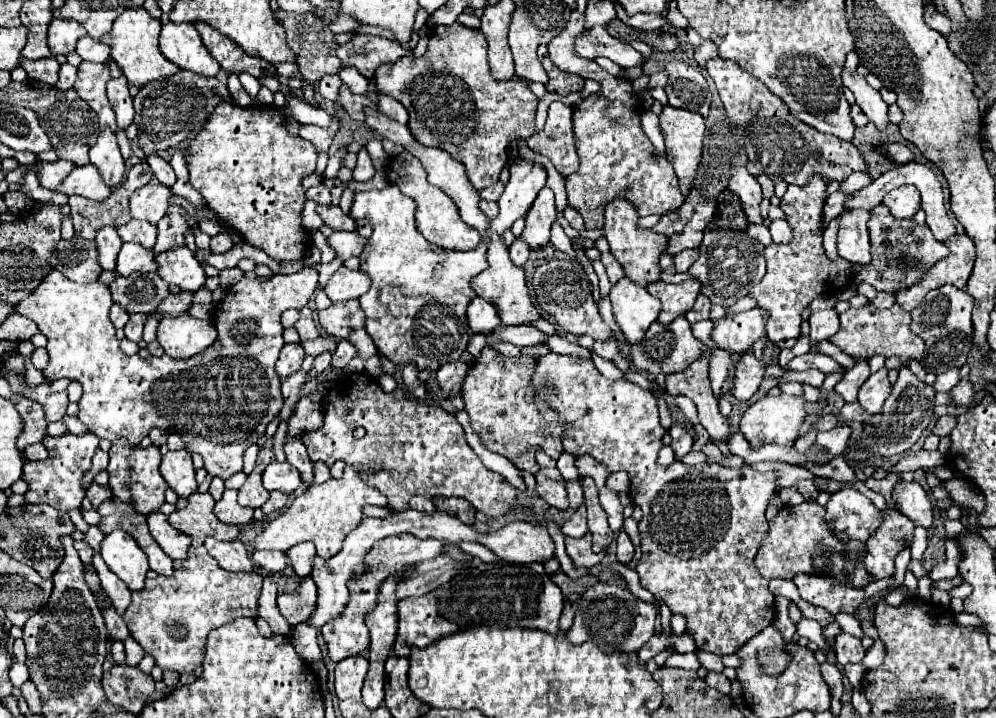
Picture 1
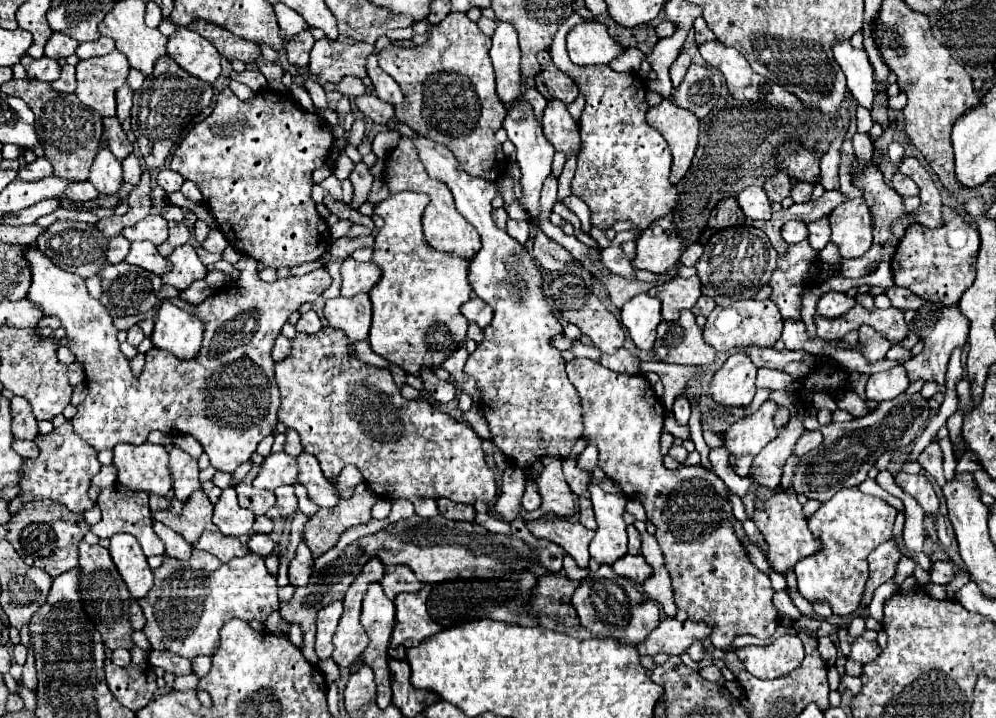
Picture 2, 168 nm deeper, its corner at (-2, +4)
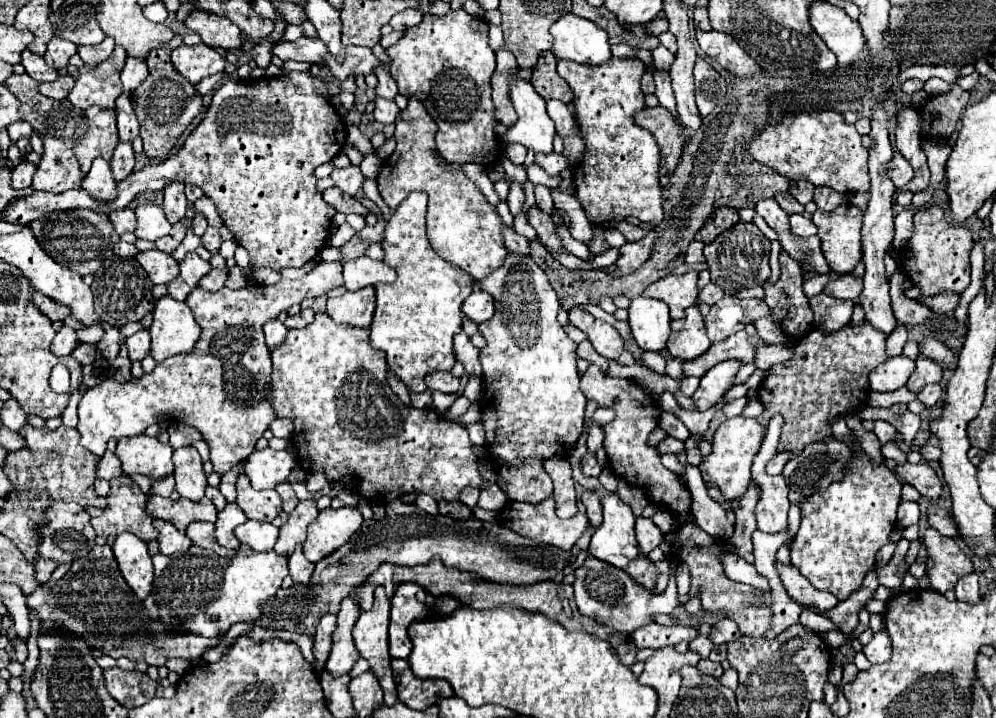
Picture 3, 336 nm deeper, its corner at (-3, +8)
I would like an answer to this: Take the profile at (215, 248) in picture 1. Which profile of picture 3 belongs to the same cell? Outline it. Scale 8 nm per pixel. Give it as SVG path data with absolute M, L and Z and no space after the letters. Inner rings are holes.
M210 226L210 228L204 232L204 236L202 236L202 246L204 246L208 252L216 254L216 252L220 250L220 244L222 244L222 240L220 240L218 230Z

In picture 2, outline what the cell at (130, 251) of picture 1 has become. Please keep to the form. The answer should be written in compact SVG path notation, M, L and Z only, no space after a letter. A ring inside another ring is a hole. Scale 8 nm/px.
M145 240L143 242L131 242L131 250L129 250L125 262L141 266L141 268L155 272L155 274L165 274L169 270L169 260L157 252L155 244L145 242Z

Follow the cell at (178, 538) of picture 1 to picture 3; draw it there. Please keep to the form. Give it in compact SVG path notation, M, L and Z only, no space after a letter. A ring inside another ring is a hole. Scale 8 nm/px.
M154 520L154 528L158 530L158 544L160 544L160 552L162 554L178 554L178 552L188 552L188 548L192 546L190 538L182 532L178 532L170 522L166 520Z

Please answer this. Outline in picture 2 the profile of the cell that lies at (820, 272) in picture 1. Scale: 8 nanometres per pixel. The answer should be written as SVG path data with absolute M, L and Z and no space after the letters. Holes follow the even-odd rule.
M809 240L789 244L787 252L777 258L777 268L769 280L771 300L777 304L783 320L801 320L803 288L809 282L811 270L819 264L819 250L809 246Z

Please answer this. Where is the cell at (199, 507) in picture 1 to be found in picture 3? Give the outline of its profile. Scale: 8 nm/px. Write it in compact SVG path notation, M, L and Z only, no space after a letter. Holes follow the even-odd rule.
M152 496L146 504L146 512L152 518L172 522L180 532L184 532L186 526L196 520L216 522L216 508L206 496L200 502L190 502L184 498L172 500L172 498L162 498L162 496Z

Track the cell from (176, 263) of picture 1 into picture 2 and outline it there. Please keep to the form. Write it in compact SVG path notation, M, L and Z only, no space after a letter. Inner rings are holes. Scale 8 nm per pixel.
M191 244L179 246L177 250L173 250L173 254L167 256L167 260L173 264L173 270L169 270L169 274L163 274L163 282L175 286L177 290L185 290L191 282L195 280L203 280L207 270L201 264L195 248Z

